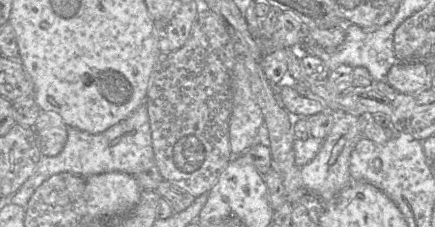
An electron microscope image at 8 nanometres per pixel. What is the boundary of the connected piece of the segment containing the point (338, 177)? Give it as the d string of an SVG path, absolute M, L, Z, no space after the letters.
M351 114L336 115L336 120L315 158L300 168L304 186L316 193L325 203L333 201L353 182L349 170L350 156L356 143L363 137L361 117Z

